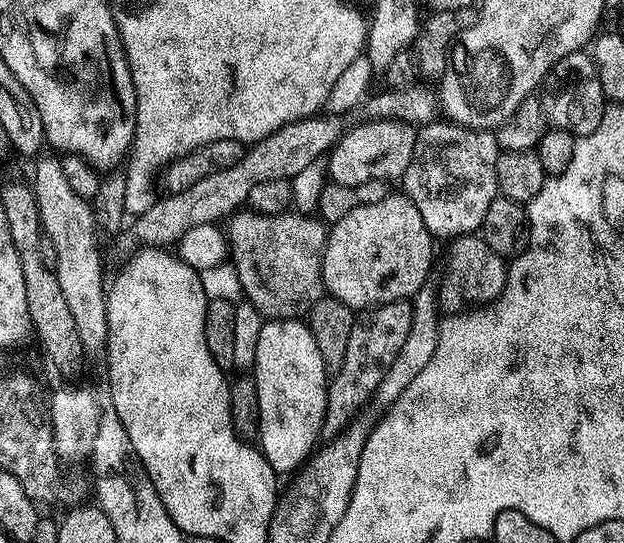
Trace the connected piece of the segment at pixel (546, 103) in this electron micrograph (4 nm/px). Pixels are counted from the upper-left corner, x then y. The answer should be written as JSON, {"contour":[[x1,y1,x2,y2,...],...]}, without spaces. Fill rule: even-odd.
{"contour":[[591,53,567,54,562,60,558,60,558,64,554,64,551,72,544,77,538,97,549,127,565,130,581,138,594,132,598,124,602,124,606,99]]}

